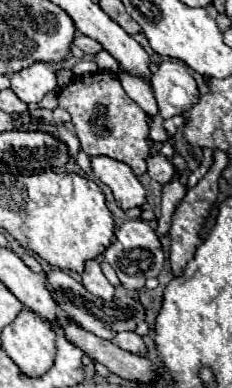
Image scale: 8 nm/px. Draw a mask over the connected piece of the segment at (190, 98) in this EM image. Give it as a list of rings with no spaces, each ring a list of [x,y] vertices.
[[[183,61],[161,63],[151,77],[151,87],[159,105],[159,115],[165,119],[187,113],[199,101],[197,83]]]

